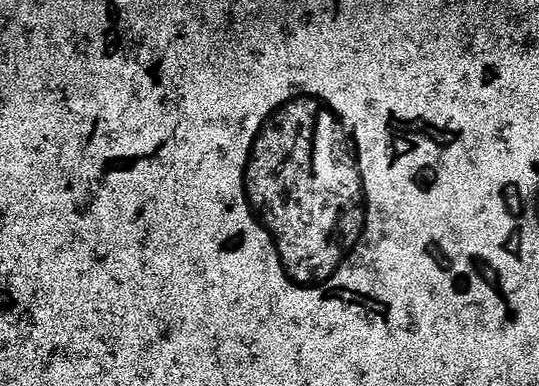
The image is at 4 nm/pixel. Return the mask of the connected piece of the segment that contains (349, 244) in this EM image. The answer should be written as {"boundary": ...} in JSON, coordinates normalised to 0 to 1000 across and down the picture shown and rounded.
{"boundary":[[[549,236],[549,246],[534,246],[534,256],[519,256],[490,308],[482,308],[482,329],[475,329],[475,350],[468,350],[468,370],[460,370],[460,412],[453,412],[453,443],[445,443],[445,495],[453,495],[453,536],[460,536],[460,557],[468,557],[468,578],[482,588],[482,630],[505,630],[505,650],[512,650],[512,681],[527,702],[549,699],[549,754],[609,754],[609,733],[646,692],[646,671],[668,650],[668,630],[675,630],[675,609],[683,609],[683,557],[690,557],[690,516],[683,516],[683,464],[675,464],[675,412],[668,412],[668,370],[660,370],[660,339],[638,319],[638,298],[601,256],[601,246],[579,246],[579,236]]]}

